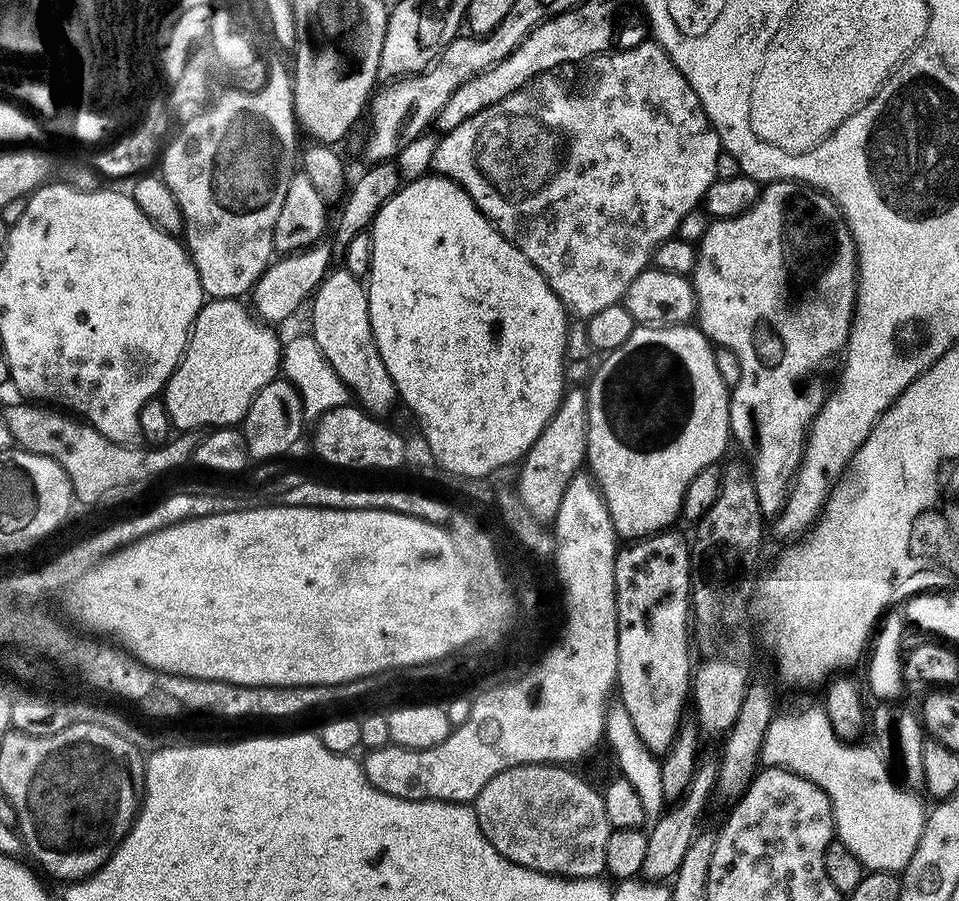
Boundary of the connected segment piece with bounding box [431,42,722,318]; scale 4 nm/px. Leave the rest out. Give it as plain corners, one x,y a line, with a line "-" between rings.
645,42
633,48
613,50
603,56
593,56
583,65
584,76
577,78
573,84
563,84
555,80
555,75
545,74
537,80
531,80
522,90
510,94
510,98
502,98
494,106
482,110
482,114
474,114
474,118
466,118
453,132
445,132
437,139
434,150
431,171
438,176
446,176
464,189
476,208
483,216
519,252
546,278
550,290
564,303
565,309
573,317
589,318
605,310
608,306
621,303
634,278
642,274
644,269
653,263
656,247
662,242
673,239
680,231
682,218
690,214
690,210
703,201
706,190
716,178
720,136
708,121
706,110
698,98
698,94
690,86
690,82
674,66
660,45
655,42

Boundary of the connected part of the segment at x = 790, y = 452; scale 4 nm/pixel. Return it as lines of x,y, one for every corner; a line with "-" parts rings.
774,180
771,184
763,185
760,197
740,216
729,220
713,219
709,223
706,234
698,242
696,267
691,274
692,288
696,292
696,316
698,327
713,345
728,348
738,358
740,377
731,389
728,398
728,426
731,435
740,443
743,455
754,474
754,490
758,494
758,506
766,518
775,518
784,509
788,500
788,491
793,486
796,472
804,457
804,444
808,440
808,427
814,422
818,410
822,410
824,397
830,391
828,371
832,368
832,359
839,357
848,347
848,335
852,329
852,315
856,312
856,243
852,240
852,232
840,207
824,192
817,192
806,184
794,180

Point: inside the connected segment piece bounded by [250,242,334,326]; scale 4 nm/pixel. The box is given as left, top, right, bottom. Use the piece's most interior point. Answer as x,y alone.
280,291

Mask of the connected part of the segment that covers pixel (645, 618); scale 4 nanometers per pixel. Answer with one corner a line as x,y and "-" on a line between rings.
665,530
656,532
653,536
643,536
640,540
625,543
616,553
616,569
614,570
614,582
616,583
616,625
618,626
618,670
614,681
618,689
619,703
626,706
630,714
630,722
634,722
634,730
638,730
638,736
642,742
657,754
664,754
675,740
676,732
680,728
681,721
685,719
684,703
690,700
690,681
694,675
694,659
688,653
688,632
690,636
690,625
694,620
692,611
692,553
689,541
683,540
676,530

